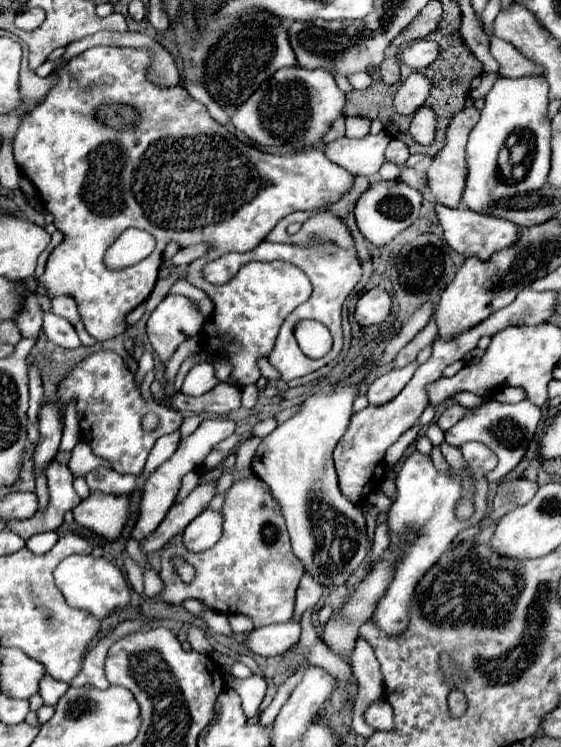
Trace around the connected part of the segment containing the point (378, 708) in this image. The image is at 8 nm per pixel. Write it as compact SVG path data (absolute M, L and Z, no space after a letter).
M380 699L374 705L368 707L364 715L366 723L372 725L376 731L392 731L394 729L394 717L392 717L392 707L388 701Z

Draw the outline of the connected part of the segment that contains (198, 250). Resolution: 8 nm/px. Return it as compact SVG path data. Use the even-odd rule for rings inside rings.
M198 245L198 247L186 247L186 249L180 249L174 257L172 257L172 265L176 265L176 267L186 267L188 263L192 263L194 259L198 259L198 257L202 257L204 253L208 251L208 247L206 245Z

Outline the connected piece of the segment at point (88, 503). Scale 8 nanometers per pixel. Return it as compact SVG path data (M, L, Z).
M92 493L78 507L74 507L72 513L78 525L114 541L128 521L128 503L130 497L126 495Z

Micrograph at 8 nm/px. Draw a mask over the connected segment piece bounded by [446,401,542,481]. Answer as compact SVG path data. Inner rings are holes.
M520 401L520 403L488 403L480 405L476 409L468 409L466 415L450 429L446 431L446 443L452 447L460 447L468 441L480 441L488 445L498 455L498 467L486 475L488 481L500 481L504 475L508 475L526 455L528 443L534 439L536 427L540 423L542 409L534 405L532 401Z

